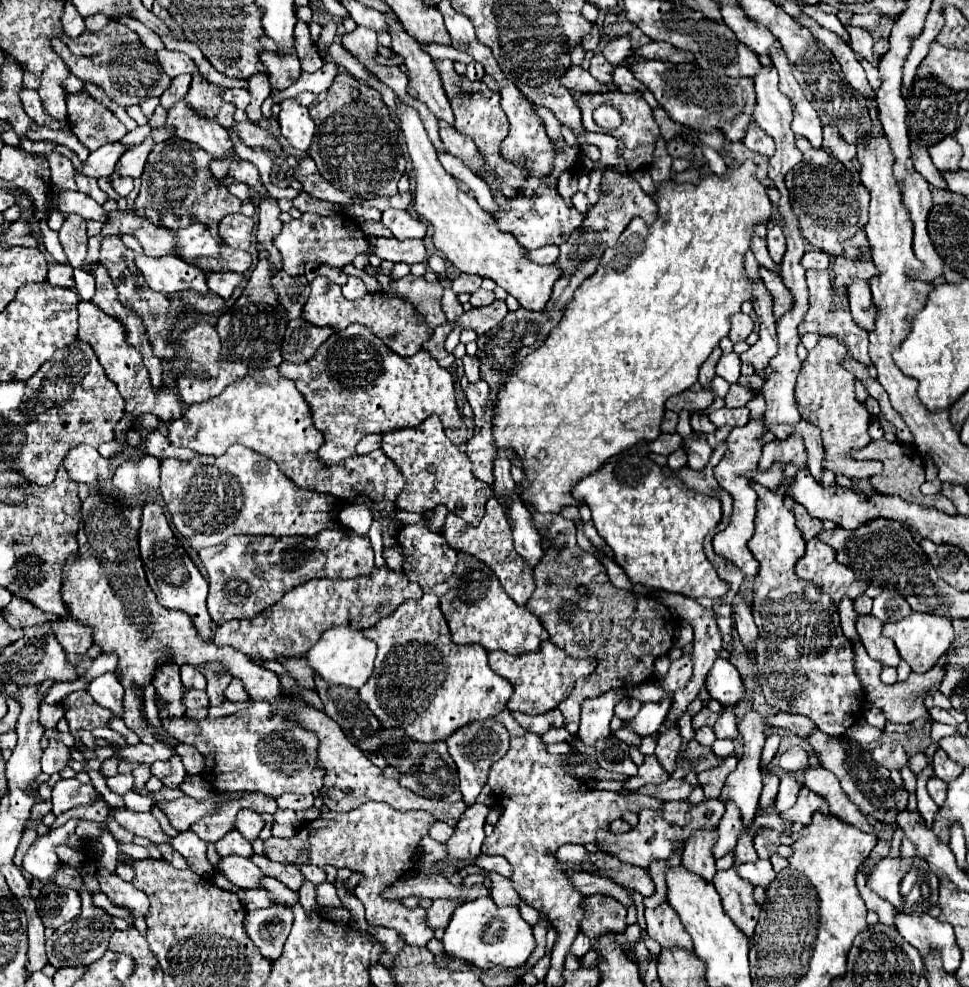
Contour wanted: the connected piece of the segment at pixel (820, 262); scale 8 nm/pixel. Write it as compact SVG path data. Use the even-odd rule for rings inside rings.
M813 250L813 252L805 252L801 258L803 268L827 268L829 266L829 256L825 252Z

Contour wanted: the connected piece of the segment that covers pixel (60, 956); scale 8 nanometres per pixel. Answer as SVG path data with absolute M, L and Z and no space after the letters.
M89 872L83 876L83 890L81 894L81 916L73 918L73 922L67 922L65 926L57 928L51 938L47 938L47 958L49 964L55 968L67 968L67 966L89 966L97 958L105 954L105 948L109 944L109 938L113 936L113 924L111 918L105 922L105 910L93 904L93 892L99 892L99 884L95 880L95 872Z

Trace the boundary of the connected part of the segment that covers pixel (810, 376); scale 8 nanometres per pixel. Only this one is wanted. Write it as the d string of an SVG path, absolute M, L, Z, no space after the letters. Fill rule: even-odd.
M821 336L819 344L807 354L807 360L799 370L795 398L797 398L801 418L815 424L821 430L821 440L825 448L823 468L831 470L833 474L863 480L863 478L881 474L883 464L879 460L855 460L851 456L853 448L863 448L871 442L869 422L873 418L867 412L865 404L857 402L855 398L855 388L853 388L855 376L841 366L841 358L845 354L847 354L845 344L841 344L837 338Z

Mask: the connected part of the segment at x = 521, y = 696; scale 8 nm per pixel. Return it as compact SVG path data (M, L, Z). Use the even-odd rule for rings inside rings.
M545 640L545 642L541 642L541 648L537 652L523 654L523 656L511 656L503 650L495 650L489 654L489 666L499 676L507 678L513 684L513 696L509 698L507 708L513 712L537 716L537 714L545 714L545 712L557 708L559 702L571 694L571 690L579 678L593 674L595 658L585 658L585 660L571 658L561 648L557 648L553 642Z

